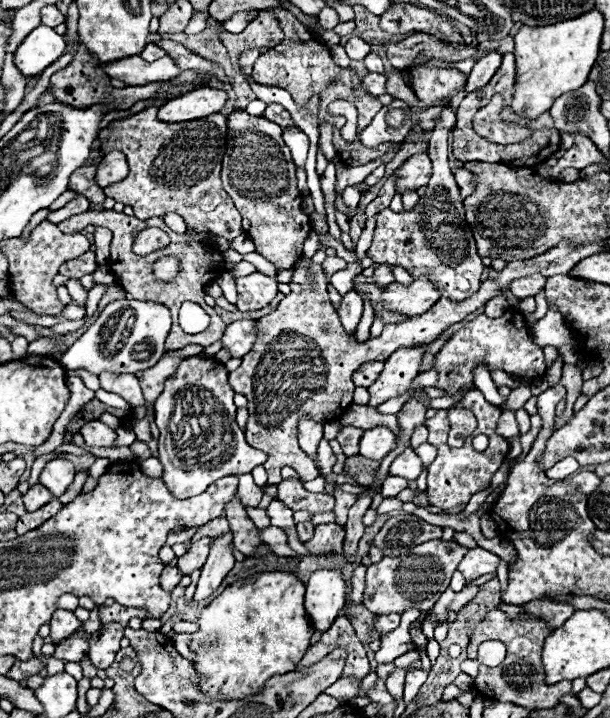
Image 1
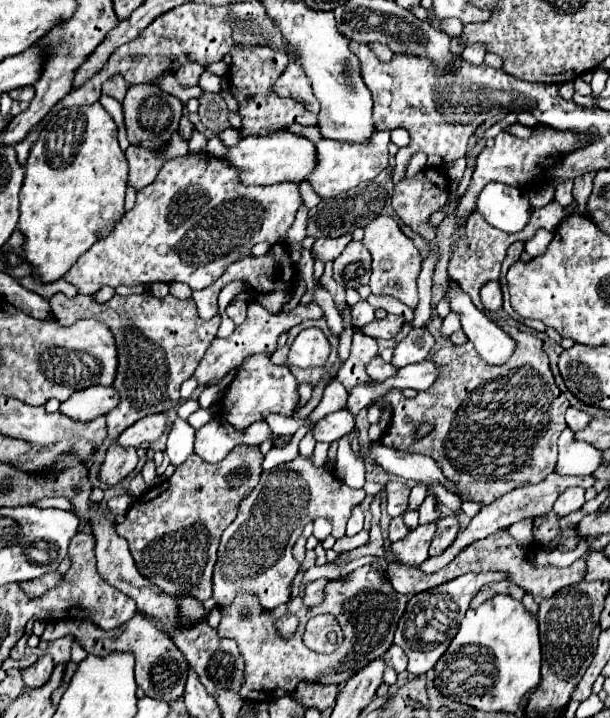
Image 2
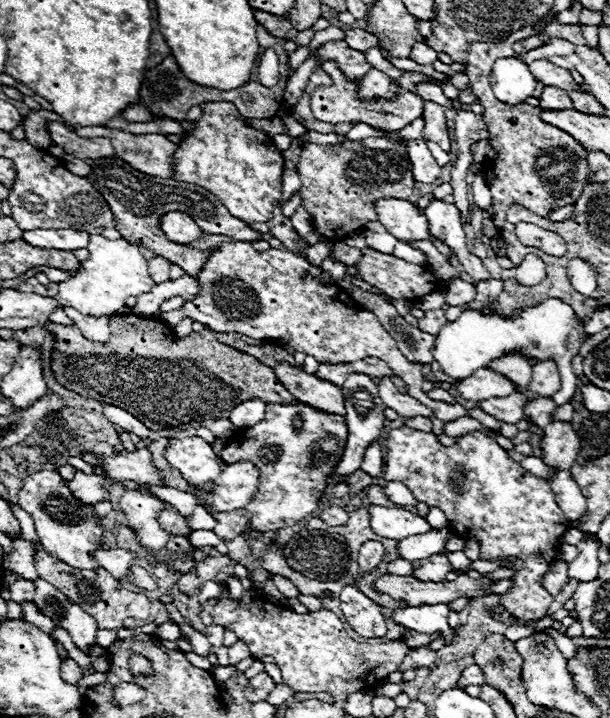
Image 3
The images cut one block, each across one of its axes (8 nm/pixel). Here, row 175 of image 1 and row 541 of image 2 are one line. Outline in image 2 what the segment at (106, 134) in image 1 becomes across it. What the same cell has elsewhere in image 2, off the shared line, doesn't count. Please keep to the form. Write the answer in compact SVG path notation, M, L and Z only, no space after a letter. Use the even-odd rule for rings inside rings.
M238 444L222 462L208 464L192 454L170 478L138 496L116 532L128 540L132 558L146 578L164 576L164 592L192 596L200 602L212 596L212 568L226 526L236 518L240 502L262 474L264 454L258 446Z

